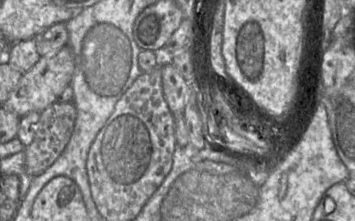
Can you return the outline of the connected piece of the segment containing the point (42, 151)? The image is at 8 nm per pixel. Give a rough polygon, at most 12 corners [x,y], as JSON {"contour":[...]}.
{"contour":[[73,102],[41,112],[24,149],[29,176],[58,159],[72,136]]}

